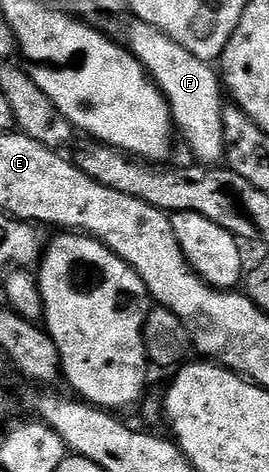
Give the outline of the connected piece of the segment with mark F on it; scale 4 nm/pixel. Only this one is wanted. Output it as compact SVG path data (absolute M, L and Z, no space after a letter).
M128 22L125 39L131 54L146 67L147 74L151 76L155 86L163 92L167 106L171 108L174 126L183 130L188 149L199 158L196 160L203 165L222 164L227 149L223 140L225 99L221 94L221 79L216 68L193 57L189 49L177 45L177 41L173 41L165 33L161 33L161 29L148 23Z

